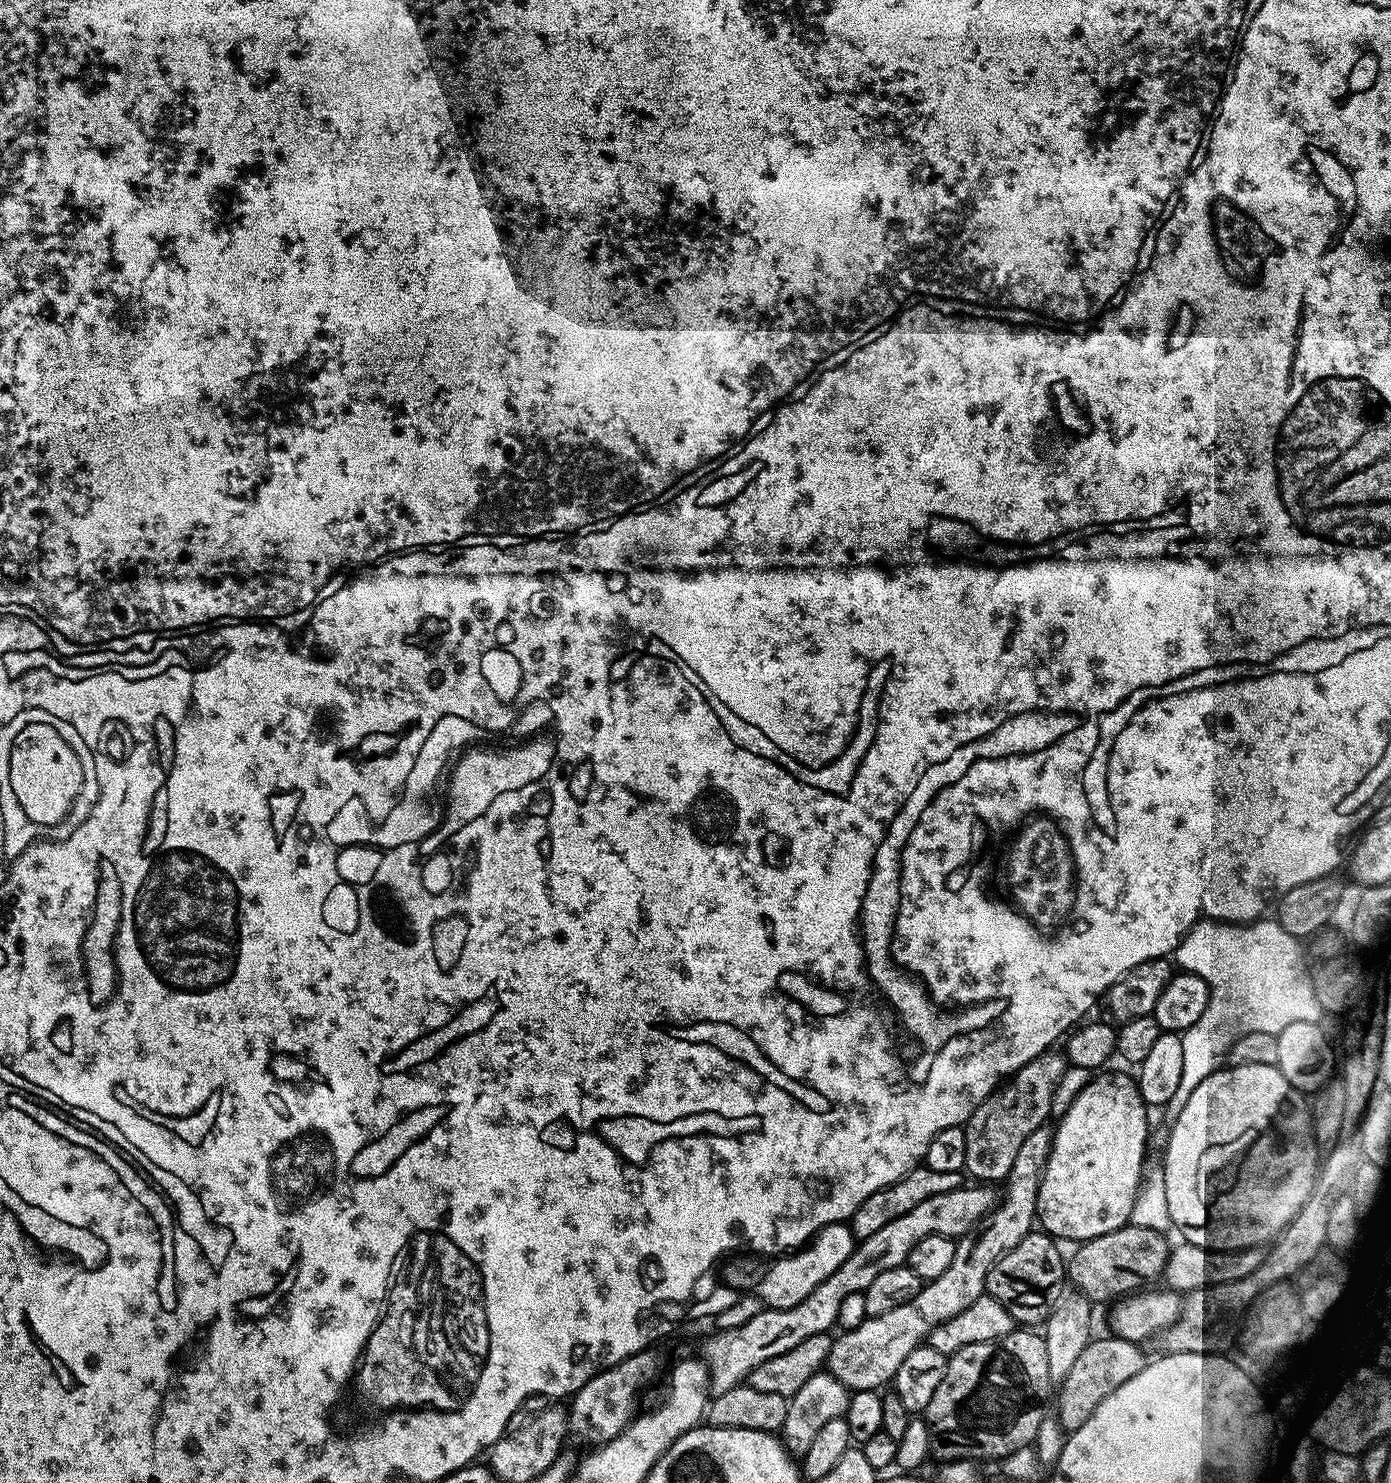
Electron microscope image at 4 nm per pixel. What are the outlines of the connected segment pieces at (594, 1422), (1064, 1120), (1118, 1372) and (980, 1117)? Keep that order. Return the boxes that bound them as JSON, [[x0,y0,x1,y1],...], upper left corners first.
[[566,1350,660,1446],[1036,1071,1150,1242],[1058,1334,1144,1433],[963,1050,1069,1182]]

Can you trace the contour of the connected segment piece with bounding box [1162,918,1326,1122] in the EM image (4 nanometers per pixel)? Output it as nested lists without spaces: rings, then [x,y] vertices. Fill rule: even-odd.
[[[1205,918],[1184,935],[1182,942],[1177,946],[1174,953],[1175,963],[1177,965],[1180,963],[1179,967],[1183,971],[1190,974],[1198,974],[1198,978],[1202,978],[1202,982],[1206,982],[1206,986],[1210,990],[1210,1002],[1206,1002],[1206,1010],[1202,1013],[1202,1018],[1198,1018],[1198,1022],[1194,1022],[1194,1026],[1190,1026],[1182,1033],[1182,1079],[1178,1081],[1178,1090],[1175,1092],[1174,1098],[1170,1098],[1170,1102],[1163,1109],[1162,1115],[1165,1116],[1165,1121],[1171,1122],[1175,1120],[1178,1114],[1182,1114],[1182,1106],[1186,1106],[1186,1101],[1190,1098],[1190,1094],[1194,1094],[1194,1089],[1201,1082],[1206,1082],[1206,1078],[1210,1078],[1210,1074],[1214,1074],[1222,1067],[1230,1046],[1234,1046],[1234,1042],[1238,1042],[1238,1038],[1242,1038],[1245,1034],[1254,1034],[1256,1031],[1261,1034],[1274,1034],[1277,1036],[1279,1032],[1286,1030],[1286,1026],[1291,1026],[1294,1022],[1320,1024],[1325,1019],[1326,1014],[1322,1010],[1322,1002],[1318,1002],[1318,994],[1314,994],[1314,986],[1312,985],[1313,973],[1310,968],[1308,972],[1307,966],[1304,965],[1304,952],[1300,949],[1300,944],[1302,944],[1301,937],[1294,934],[1286,934],[1286,930],[1282,930],[1280,921],[1275,918],[1261,918],[1253,920],[1250,924],[1225,924],[1223,920]]]

